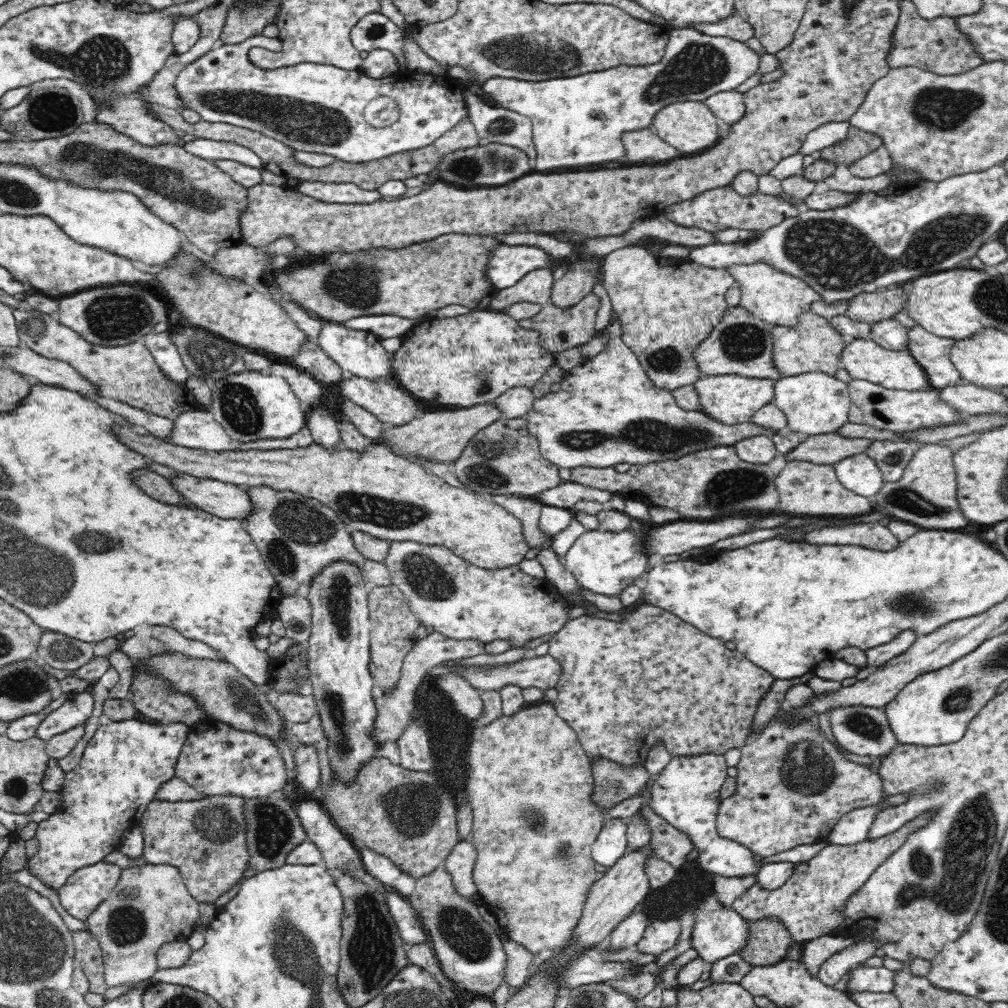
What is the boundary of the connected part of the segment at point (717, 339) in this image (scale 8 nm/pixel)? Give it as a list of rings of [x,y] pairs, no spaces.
[[[729,307],[722,322],[715,326],[710,336],[696,348],[696,361],[704,375],[737,374],[746,378],[767,378],[777,381],[782,378],[774,363],[774,337],[772,325],[750,314],[745,308]]]

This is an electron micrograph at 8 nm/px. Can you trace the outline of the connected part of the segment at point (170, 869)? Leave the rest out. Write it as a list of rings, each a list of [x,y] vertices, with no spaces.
[[[146,863],[122,870],[120,881],[111,890],[110,896],[101,902],[85,920],[91,933],[102,946],[105,960],[104,978],[108,987],[119,984],[146,982],[155,979],[161,968],[158,963],[158,950],[170,942],[187,941],[200,920],[201,902],[190,895],[178,866]]]

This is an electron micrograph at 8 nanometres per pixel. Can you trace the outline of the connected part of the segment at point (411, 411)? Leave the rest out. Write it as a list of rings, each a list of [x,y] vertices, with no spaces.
[[[351,374],[343,383],[343,394],[371,412],[385,426],[408,424],[422,413],[420,400],[397,384],[370,382]]]

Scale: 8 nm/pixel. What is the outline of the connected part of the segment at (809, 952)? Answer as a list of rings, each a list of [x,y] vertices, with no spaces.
[[[826,935],[816,940],[803,944],[804,958],[803,964],[809,968],[809,972],[815,976],[827,958],[832,954],[844,950],[850,944],[854,944],[854,938],[844,938],[844,936]]]

